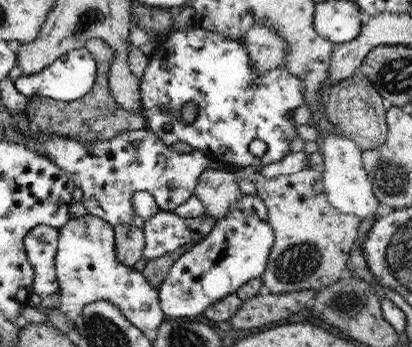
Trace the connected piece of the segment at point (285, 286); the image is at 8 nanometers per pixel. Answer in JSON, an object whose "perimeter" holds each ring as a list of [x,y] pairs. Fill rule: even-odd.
{"perimeter":[[[307,168],[301,172],[277,176],[273,180],[259,176],[257,173],[253,180],[257,196],[267,207],[268,223],[274,231],[274,244],[271,248],[267,268],[260,276],[263,284],[271,290],[271,293],[290,293],[309,288],[318,290],[343,278],[347,271],[349,252],[357,240],[357,229],[361,220],[358,216],[339,212],[329,203],[325,185],[323,185],[322,170]]]}

